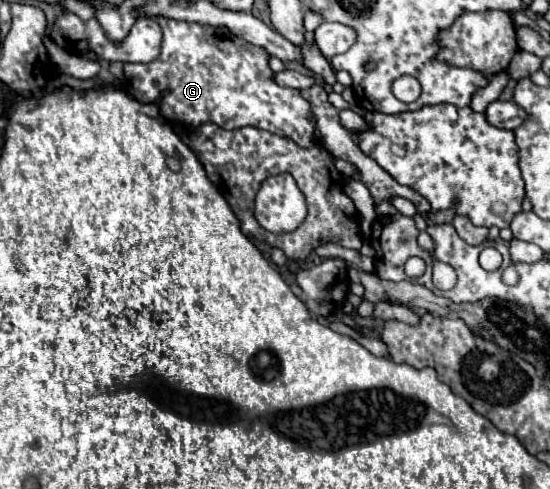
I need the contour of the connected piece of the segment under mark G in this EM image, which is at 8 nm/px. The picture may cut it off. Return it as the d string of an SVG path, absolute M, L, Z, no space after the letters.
M158 17L156 21L164 31L160 57L148 65L124 65L128 87L140 103L158 103L160 113L168 121L186 121L194 127L216 123L224 129L252 125L290 137L300 147L314 145L310 105L296 89L280 87L272 81L266 49L250 43L232 43L234 37L218 37L208 25L166 17Z

